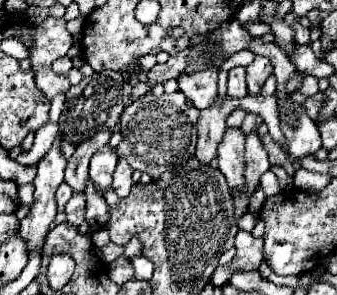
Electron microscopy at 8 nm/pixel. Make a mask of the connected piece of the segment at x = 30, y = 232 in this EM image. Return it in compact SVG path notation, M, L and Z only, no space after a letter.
M61 138L53 142L51 150L39 162L37 176L33 180L34 202L29 214L20 221L19 236L25 240L27 254L35 250L43 250L49 224L57 214L55 190L63 182L63 172L67 164L59 152L59 144L61 144Z

